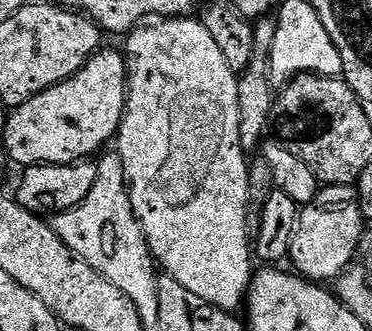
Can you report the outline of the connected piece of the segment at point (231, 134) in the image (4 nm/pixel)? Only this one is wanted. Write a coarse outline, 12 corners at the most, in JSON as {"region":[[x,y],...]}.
{"region":[[195,17],[129,32],[117,158],[151,257],[251,287],[239,75]]}

